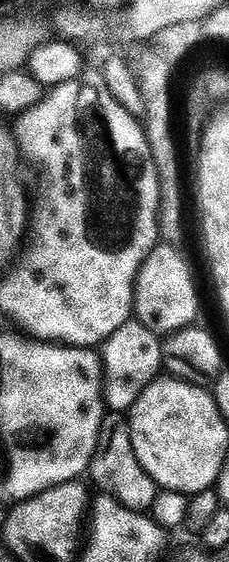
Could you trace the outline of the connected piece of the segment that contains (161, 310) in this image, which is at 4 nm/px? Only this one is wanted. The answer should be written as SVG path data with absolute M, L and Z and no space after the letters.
M157 244L136 276L136 290L132 300L135 320L141 321L146 327L150 327L150 331L161 335L171 335L179 329L189 328L195 322L192 320L200 309L192 269L180 251L175 245Z

